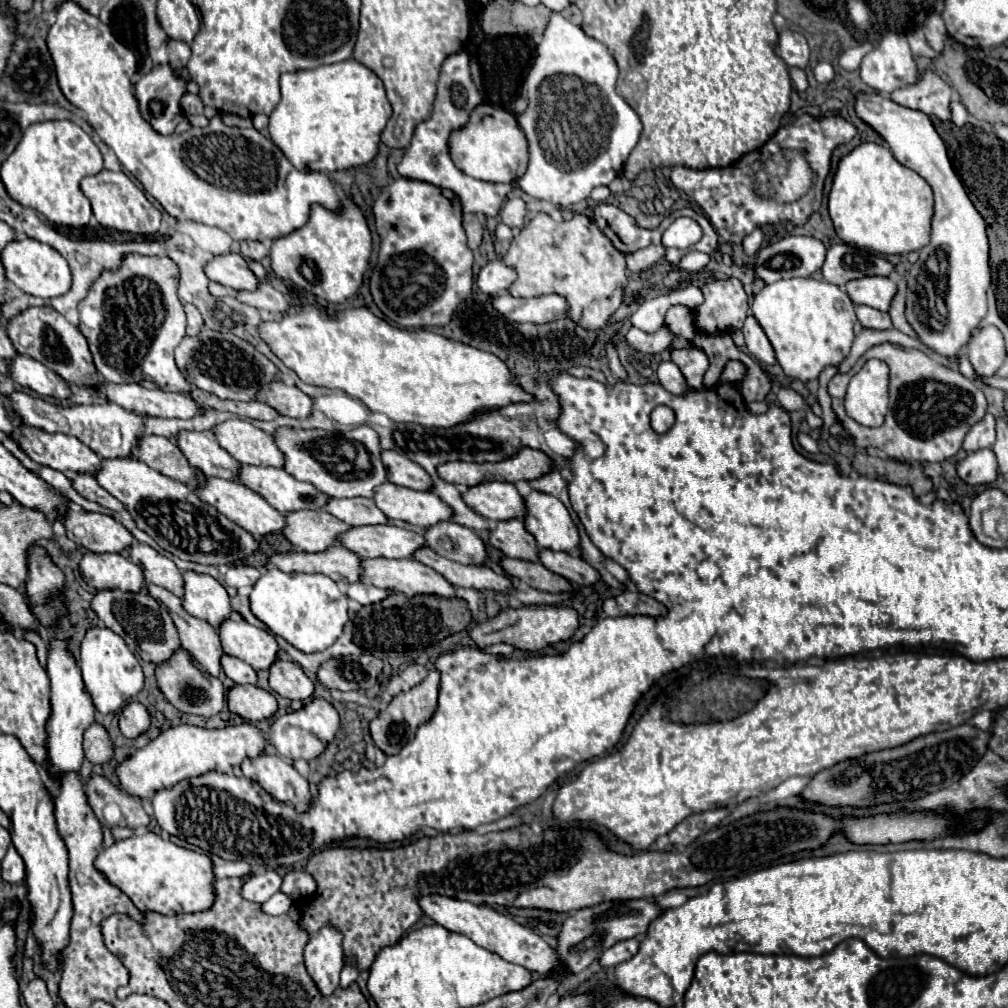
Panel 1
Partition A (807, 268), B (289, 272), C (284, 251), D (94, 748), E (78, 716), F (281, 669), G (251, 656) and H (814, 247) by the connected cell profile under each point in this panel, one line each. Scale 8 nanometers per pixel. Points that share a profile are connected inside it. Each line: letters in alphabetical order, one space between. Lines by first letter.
A H
B C
D
E
F
G

